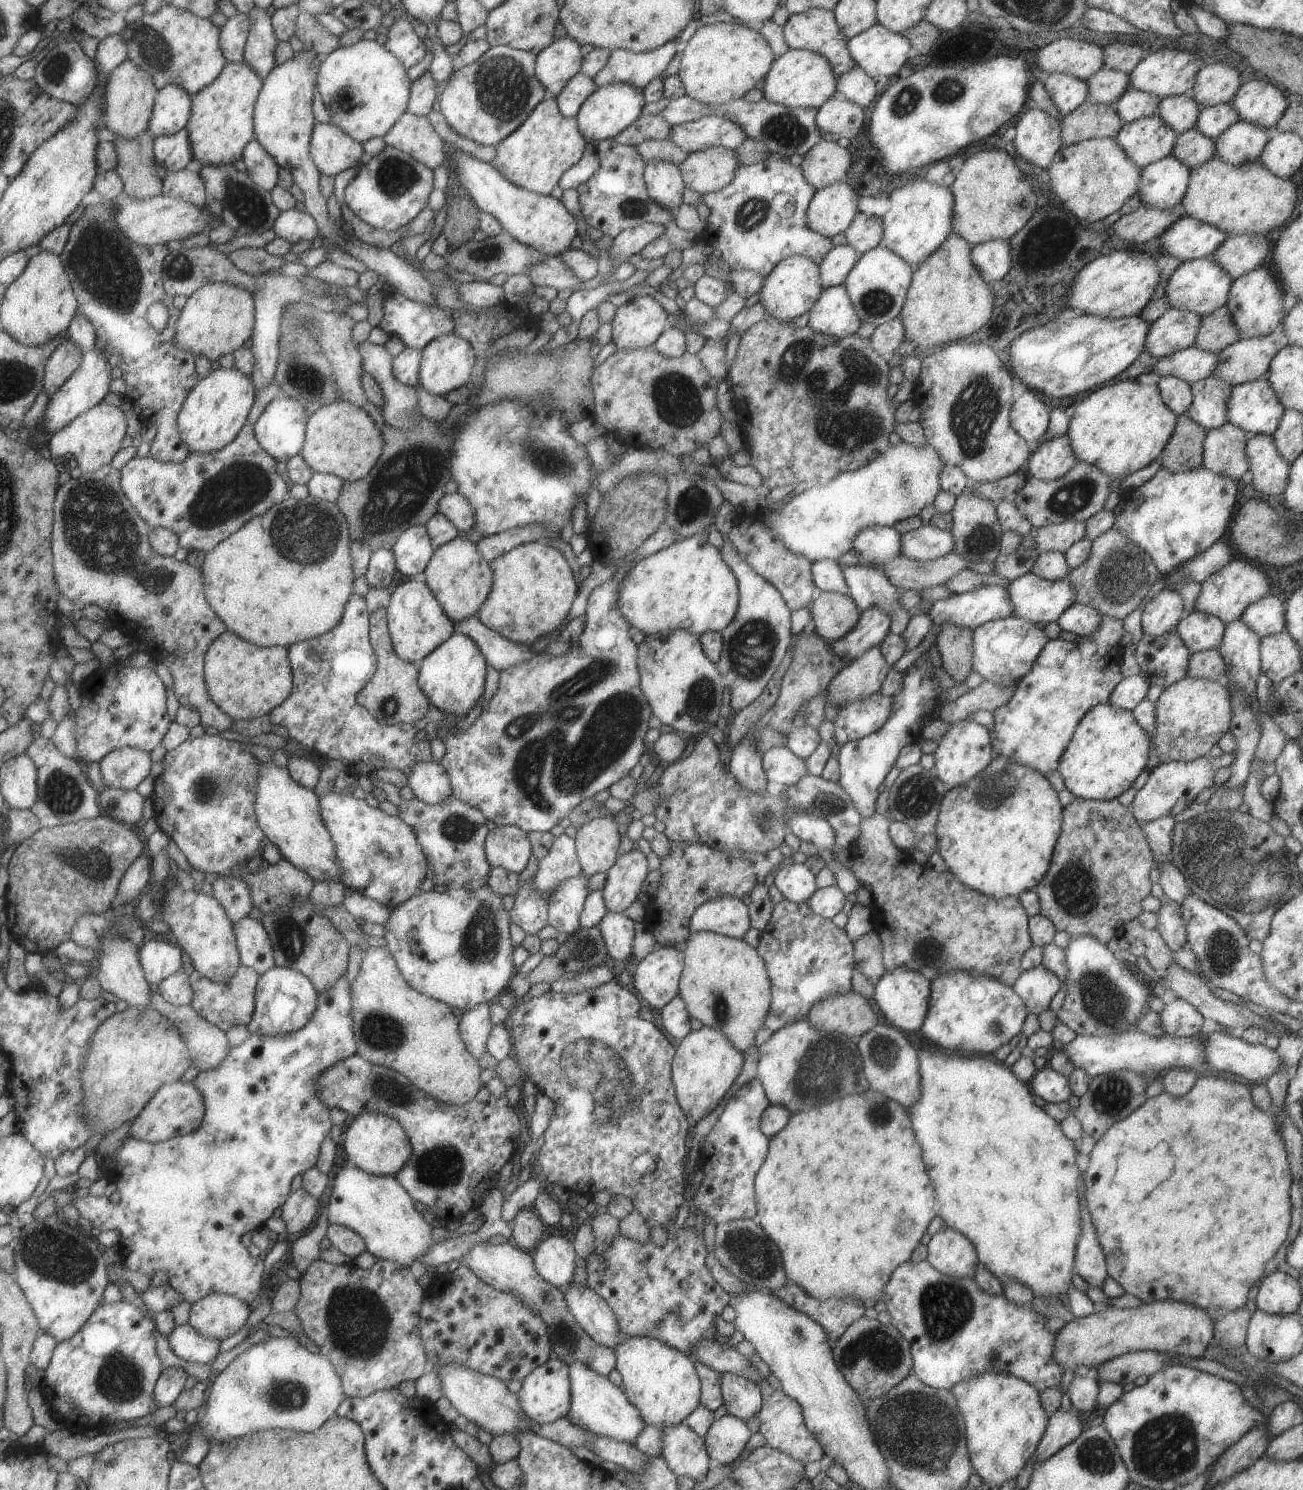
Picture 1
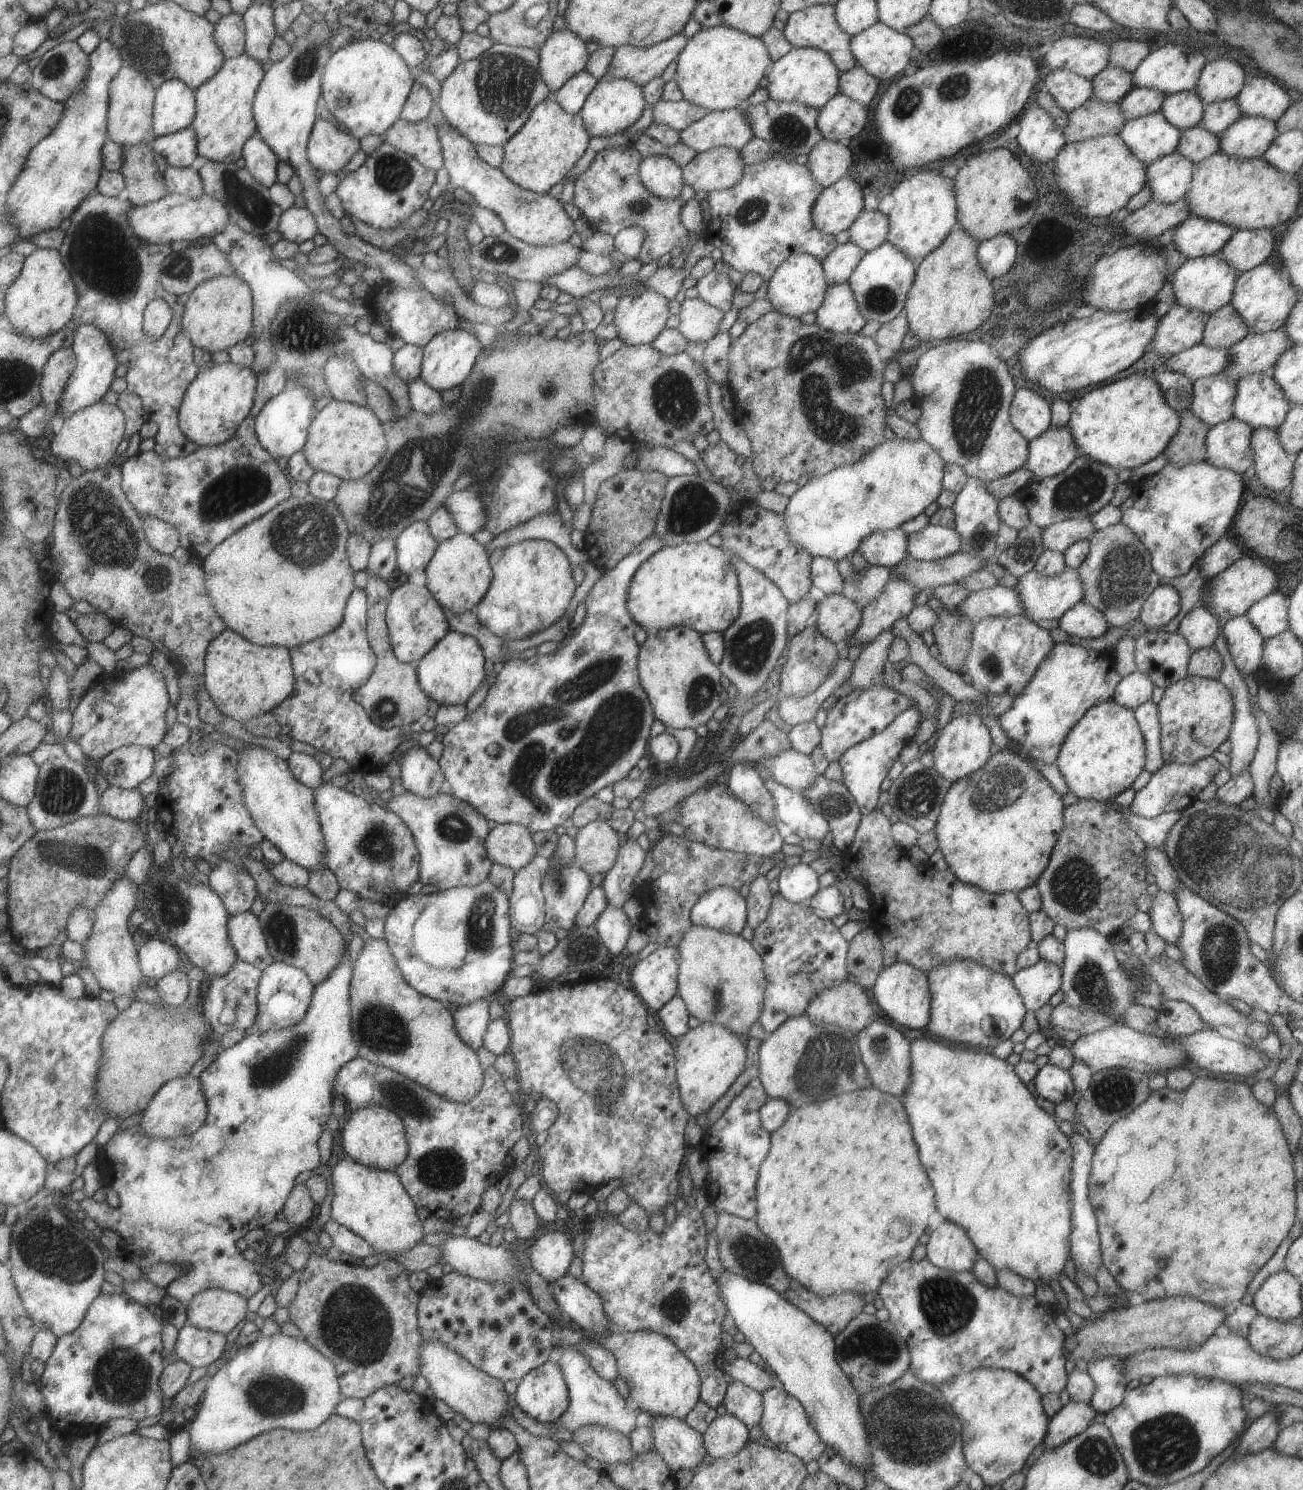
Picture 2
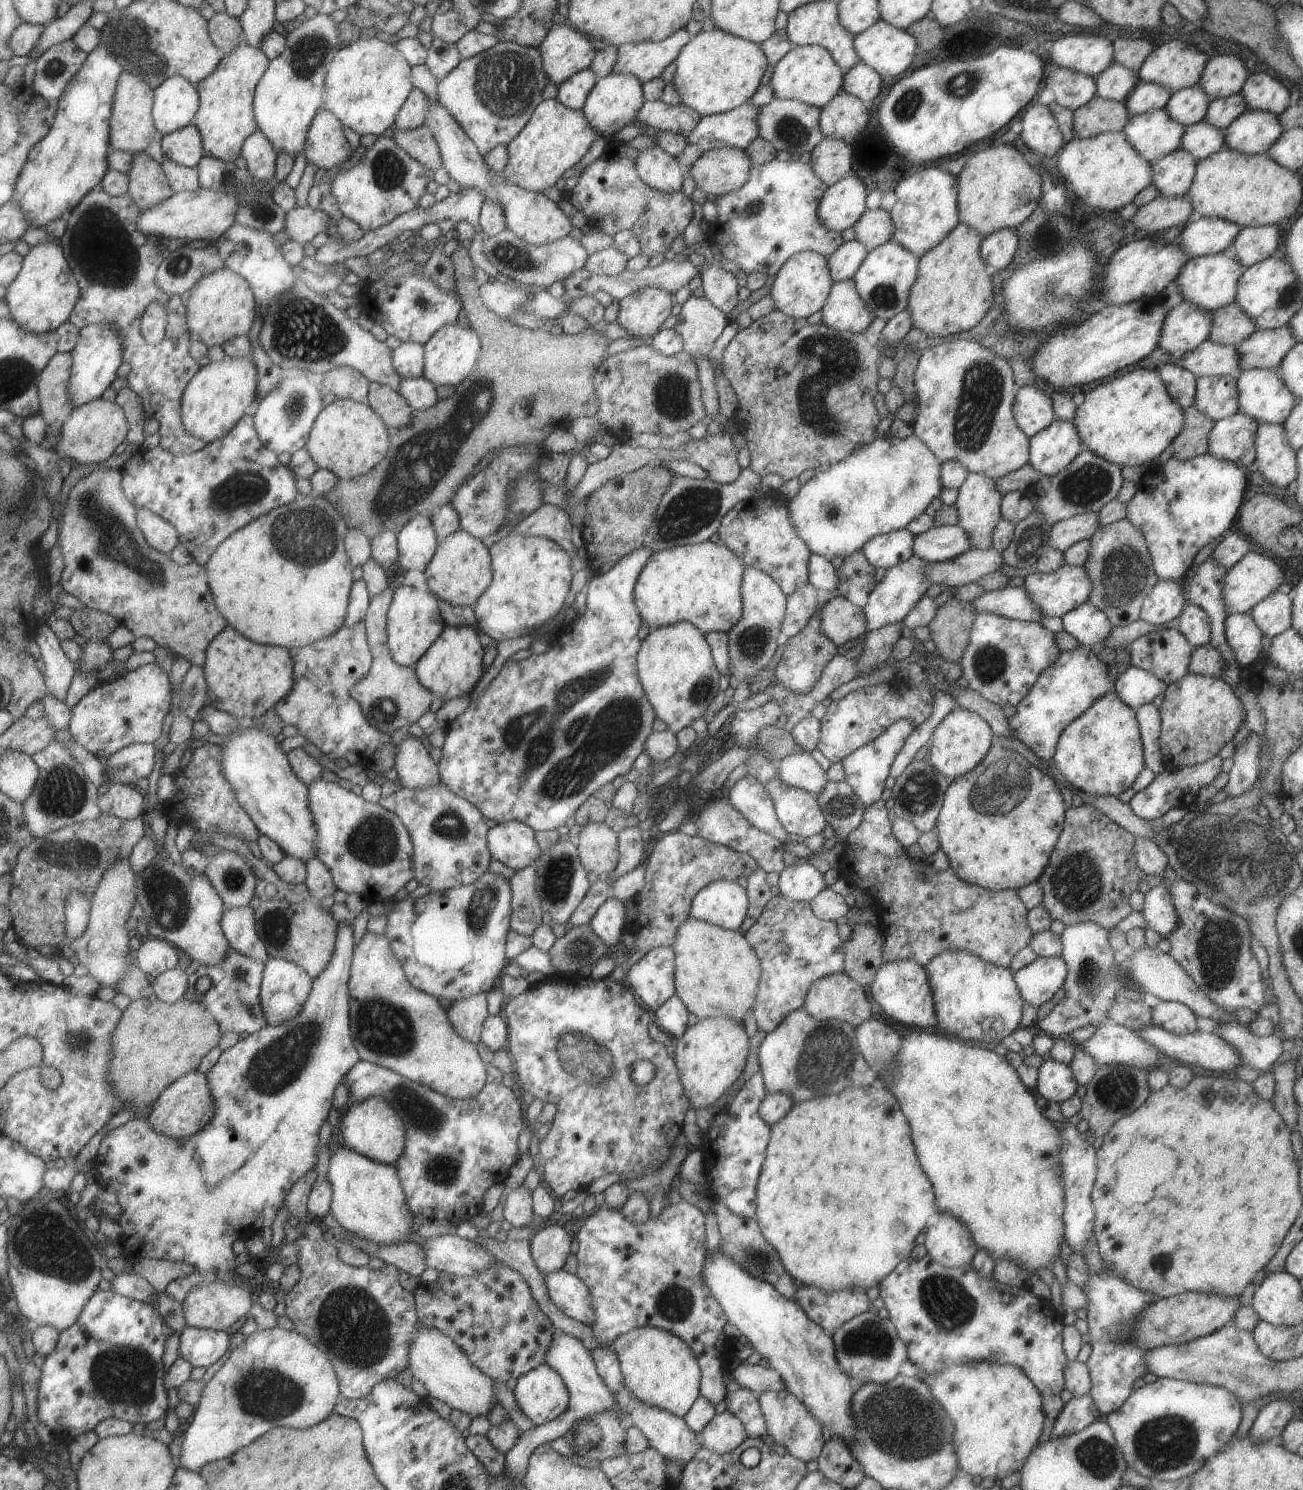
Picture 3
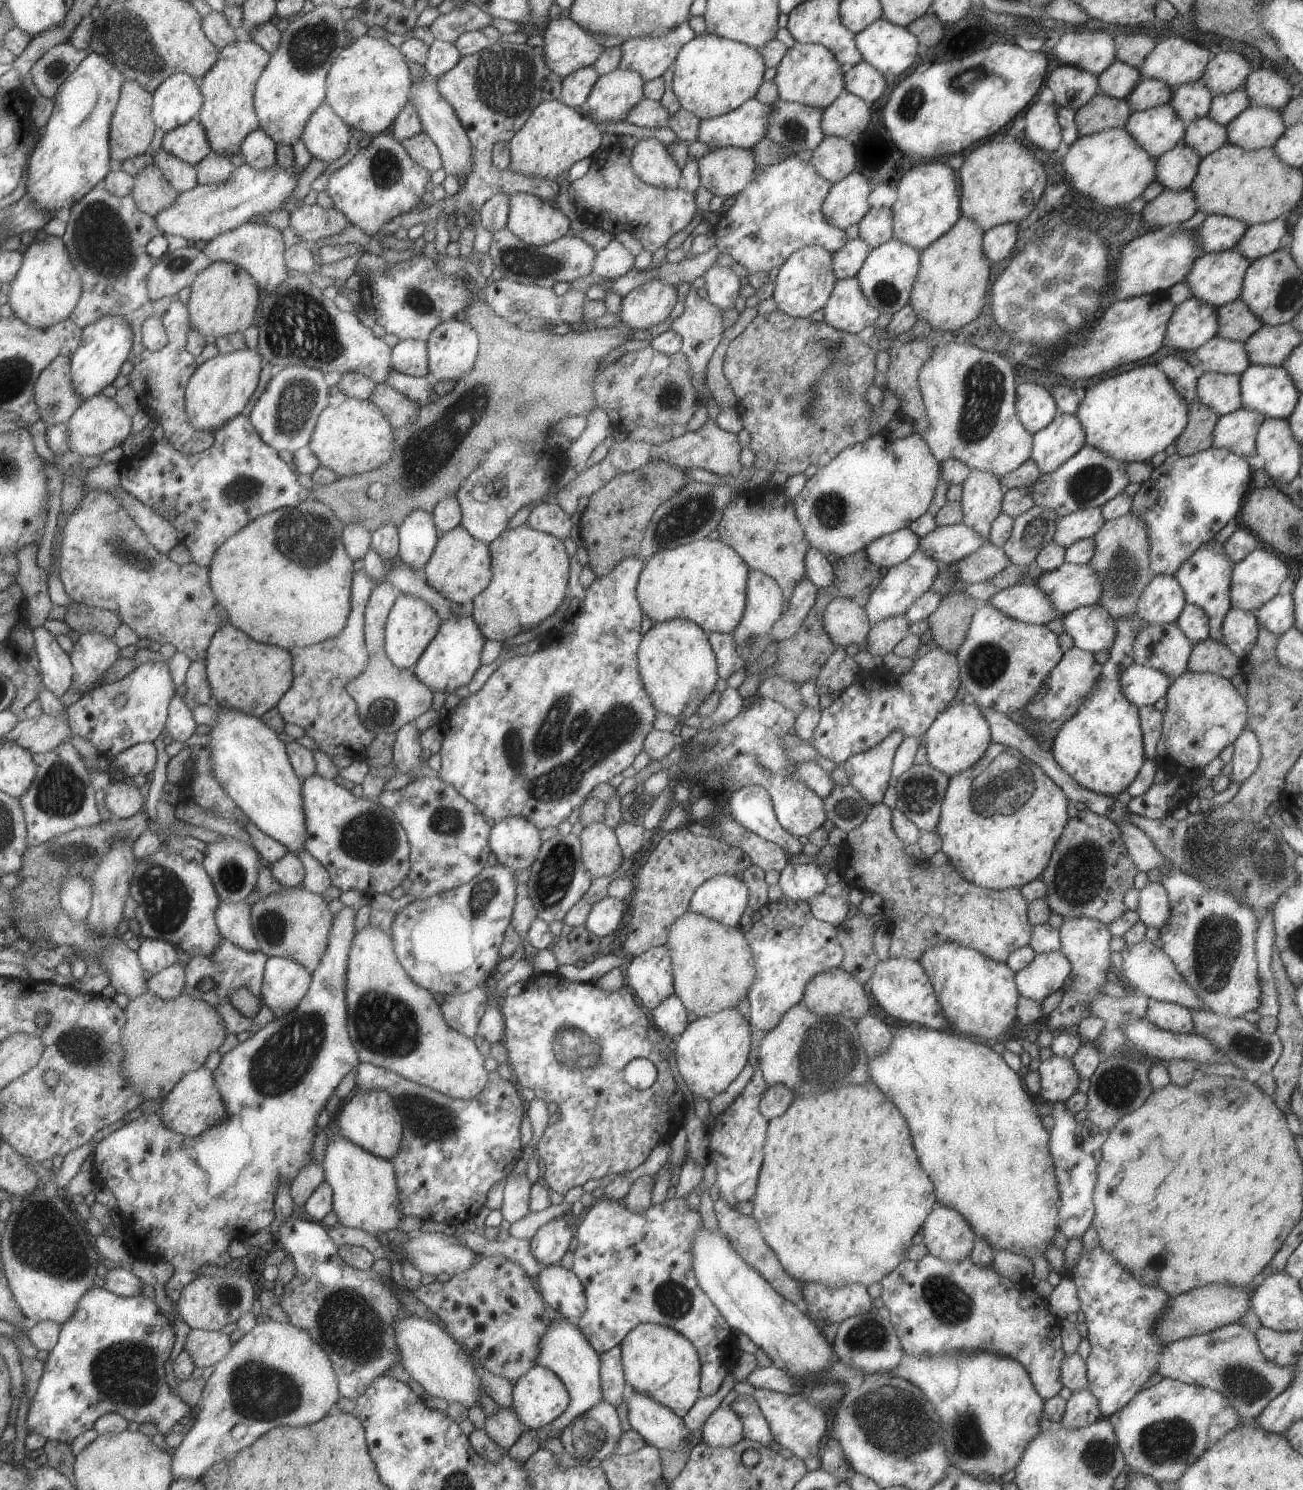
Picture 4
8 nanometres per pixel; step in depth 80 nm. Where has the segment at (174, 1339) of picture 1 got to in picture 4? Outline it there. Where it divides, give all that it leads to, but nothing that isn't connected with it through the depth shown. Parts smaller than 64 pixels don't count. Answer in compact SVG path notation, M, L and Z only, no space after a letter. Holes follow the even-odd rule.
M192 1329L186 1336L183 1350L192 1356L197 1367L204 1369L225 1360L230 1348L229 1337L225 1332Z

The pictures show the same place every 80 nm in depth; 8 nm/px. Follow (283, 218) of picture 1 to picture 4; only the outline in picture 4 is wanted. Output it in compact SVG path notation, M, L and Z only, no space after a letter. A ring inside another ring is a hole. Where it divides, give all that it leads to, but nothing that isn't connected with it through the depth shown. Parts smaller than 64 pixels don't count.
M301 204L290 212L290 228L294 230L301 242L309 245L327 236L338 234L349 226L341 211L326 209L320 205Z

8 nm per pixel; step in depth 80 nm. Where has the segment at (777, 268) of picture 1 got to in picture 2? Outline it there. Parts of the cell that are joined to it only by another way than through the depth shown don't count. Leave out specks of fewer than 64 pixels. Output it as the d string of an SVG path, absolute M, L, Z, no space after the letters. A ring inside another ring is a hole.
M791 253L777 266L767 281L764 298L771 303L772 310L776 313L798 319L801 314L815 312L827 287L820 260L807 253Z

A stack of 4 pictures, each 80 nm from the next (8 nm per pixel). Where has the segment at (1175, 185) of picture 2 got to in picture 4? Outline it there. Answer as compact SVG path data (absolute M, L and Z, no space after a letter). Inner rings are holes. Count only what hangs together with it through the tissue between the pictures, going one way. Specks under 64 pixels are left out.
M1183 142L1164 152L1155 160L1155 182L1168 191L1189 189L1196 175L1200 156Z

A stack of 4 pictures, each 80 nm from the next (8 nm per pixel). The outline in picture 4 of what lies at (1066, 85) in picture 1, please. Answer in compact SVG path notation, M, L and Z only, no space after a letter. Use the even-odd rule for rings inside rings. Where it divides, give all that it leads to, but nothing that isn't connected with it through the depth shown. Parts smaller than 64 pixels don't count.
M1055 66L1045 78L1057 106L1075 110L1083 106L1098 90L1098 77L1089 71L1069 66Z

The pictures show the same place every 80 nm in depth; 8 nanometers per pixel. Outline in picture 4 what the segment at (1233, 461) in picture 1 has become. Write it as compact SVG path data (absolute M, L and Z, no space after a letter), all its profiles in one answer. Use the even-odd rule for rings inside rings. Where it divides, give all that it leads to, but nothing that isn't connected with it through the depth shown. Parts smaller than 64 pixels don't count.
M1239 408L1221 415L1212 430L1211 447L1249 458L1256 454L1255 435L1263 421L1263 415L1250 409Z

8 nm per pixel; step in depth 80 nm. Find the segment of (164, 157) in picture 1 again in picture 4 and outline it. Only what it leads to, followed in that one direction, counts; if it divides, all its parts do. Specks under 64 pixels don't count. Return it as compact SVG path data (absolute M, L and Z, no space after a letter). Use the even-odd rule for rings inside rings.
M198 119L166 132L161 146L179 160L192 165L198 165L207 155L213 154L206 128Z

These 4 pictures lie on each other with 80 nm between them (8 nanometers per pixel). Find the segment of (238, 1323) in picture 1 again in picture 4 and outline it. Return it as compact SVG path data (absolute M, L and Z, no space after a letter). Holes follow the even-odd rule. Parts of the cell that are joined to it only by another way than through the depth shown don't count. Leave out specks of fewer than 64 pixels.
M245 1275L223 1277L201 1276L182 1290L177 1310L184 1322L192 1329L223 1330L229 1322L236 1322L253 1304L253 1284Z

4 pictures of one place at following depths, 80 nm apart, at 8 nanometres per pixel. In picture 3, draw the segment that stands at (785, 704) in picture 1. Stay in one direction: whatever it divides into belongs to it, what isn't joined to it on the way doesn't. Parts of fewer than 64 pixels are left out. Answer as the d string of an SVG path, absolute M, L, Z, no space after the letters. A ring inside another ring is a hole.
M820 609L810 616L810 619L797 634L784 639L783 642L785 643L785 648L783 656L777 662L774 670L775 678L784 689L802 695L811 692L815 688L819 683L820 674L826 667L826 664L842 651L821 632Z

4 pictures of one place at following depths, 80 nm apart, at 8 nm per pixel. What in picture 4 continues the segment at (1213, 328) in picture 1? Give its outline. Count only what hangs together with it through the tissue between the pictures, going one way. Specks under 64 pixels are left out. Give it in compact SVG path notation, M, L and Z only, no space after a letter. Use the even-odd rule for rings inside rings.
M1241 299L1216 308L1217 328L1215 336L1228 341L1243 343L1262 324L1249 312Z

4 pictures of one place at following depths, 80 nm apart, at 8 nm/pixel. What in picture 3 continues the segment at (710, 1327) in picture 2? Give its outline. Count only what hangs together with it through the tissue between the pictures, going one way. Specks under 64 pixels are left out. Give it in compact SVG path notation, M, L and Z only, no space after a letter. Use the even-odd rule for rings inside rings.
M680 1200L677 1204L671 1204L669 1208L663 1208L657 1218L648 1218L643 1224L635 1224L627 1220L627 1217L624 1217L617 1209L609 1209L604 1205L598 1209L595 1208L592 1214L586 1218L585 1223L576 1234L576 1239L578 1240L578 1249L575 1254L578 1260L576 1275L588 1288L592 1298L594 1320L592 1324L589 1325L589 1328L592 1330L593 1336L600 1342L598 1346L606 1348L606 1344L610 1343L614 1338L637 1327L655 1327L665 1332L670 1332L677 1336L677 1338L680 1338L689 1347L691 1354L694 1355L697 1361L700 1370L700 1395L713 1406L719 1404L726 1396L725 1382L723 1381L723 1355L727 1349L728 1338L723 1334L723 1325L728 1322L728 1320L726 1319L723 1309L716 1300L713 1300L707 1285L703 1282L702 1266L706 1258L704 1214L694 1205Z

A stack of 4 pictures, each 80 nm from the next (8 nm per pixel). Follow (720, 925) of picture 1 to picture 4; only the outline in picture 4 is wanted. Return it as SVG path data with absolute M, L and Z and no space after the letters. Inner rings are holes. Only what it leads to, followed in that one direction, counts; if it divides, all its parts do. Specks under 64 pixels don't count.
M715 875L691 895L690 911L719 924L737 926L748 903L748 890L733 875Z

